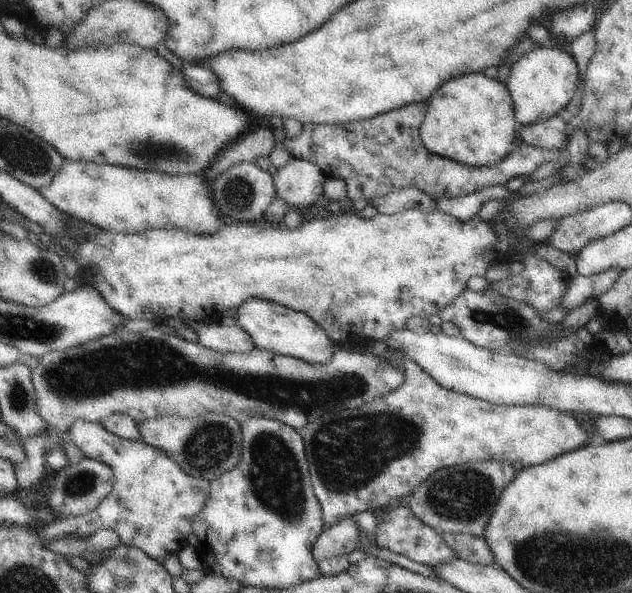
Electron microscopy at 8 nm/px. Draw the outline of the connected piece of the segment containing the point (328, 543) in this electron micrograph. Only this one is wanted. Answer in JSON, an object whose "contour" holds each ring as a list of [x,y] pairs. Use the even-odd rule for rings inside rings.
{"contour":[[[353,516],[342,517],[336,525],[320,534],[320,537],[312,547],[312,555],[317,563],[322,559],[330,559],[336,556],[347,556],[354,549],[358,549],[360,543],[360,527]]]}

